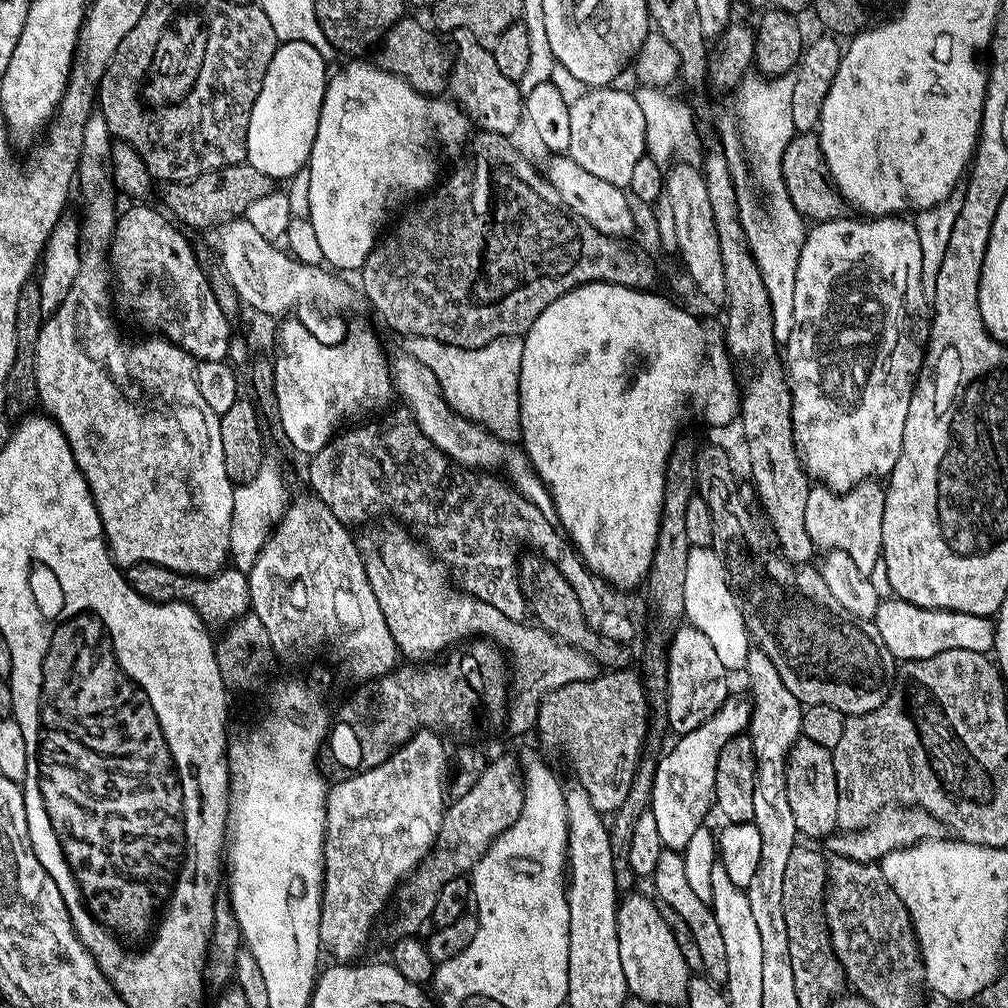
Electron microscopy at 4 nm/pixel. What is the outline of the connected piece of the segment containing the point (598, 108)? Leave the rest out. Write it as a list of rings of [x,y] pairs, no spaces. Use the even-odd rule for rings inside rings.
[[[620,86],[586,90],[568,105],[570,146],[567,155],[578,162],[582,170],[590,170],[594,178],[602,178],[602,182],[610,182],[615,188],[627,189],[638,158],[646,154],[646,118],[635,95],[616,87]]]

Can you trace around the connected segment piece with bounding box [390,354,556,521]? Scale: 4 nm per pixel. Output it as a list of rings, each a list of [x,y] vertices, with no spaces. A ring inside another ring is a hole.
[[[401,354],[391,357],[390,371],[395,395],[401,396],[408,403],[409,410],[416,412],[414,423],[420,433],[432,443],[433,448],[443,452],[453,465],[465,470],[475,470],[481,474],[502,474],[507,483],[521,492],[532,505],[538,507],[544,518],[550,521],[556,520],[556,507],[552,495],[534,470],[532,463],[528,461],[523,447],[500,440],[492,432],[487,432],[481,424],[475,424],[473,420],[467,420],[449,408],[432,372],[423,368],[413,356]]]

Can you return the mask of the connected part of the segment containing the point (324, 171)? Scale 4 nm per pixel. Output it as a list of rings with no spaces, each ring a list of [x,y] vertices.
[[[348,62],[341,72],[333,71],[329,75],[318,118],[318,134],[314,138],[312,157],[306,165],[306,217],[314,226],[315,237],[322,246],[325,261],[333,269],[343,270],[345,273],[355,273],[363,266],[386,225],[393,219],[392,211],[395,208],[403,209],[409,202],[417,199],[416,192],[427,193],[437,183],[438,176],[432,173],[432,163],[436,156],[431,148],[441,144],[446,151],[452,152],[470,136],[469,117],[464,115],[459,104],[448,98],[440,100],[444,98],[439,95],[424,96],[413,90],[402,78],[375,63],[360,63],[364,62]]]

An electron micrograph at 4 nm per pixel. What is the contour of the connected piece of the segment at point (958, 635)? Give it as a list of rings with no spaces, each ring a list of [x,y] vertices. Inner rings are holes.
[[[891,596],[881,599],[873,621],[878,626],[886,648],[898,662],[932,658],[946,650],[964,649],[986,654],[993,649],[995,623],[989,617],[914,606],[900,597]]]

